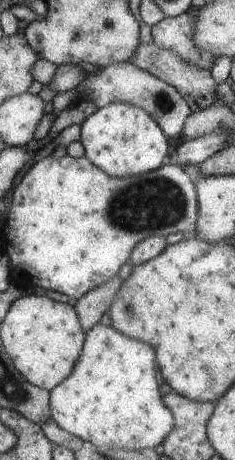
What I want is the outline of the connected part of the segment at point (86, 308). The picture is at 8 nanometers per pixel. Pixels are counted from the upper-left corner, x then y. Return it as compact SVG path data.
M116 275L98 288L85 293L77 301L73 308L80 315L83 330L87 332L99 323L102 315L111 308L114 297L116 297L117 291L122 287L122 283Z

